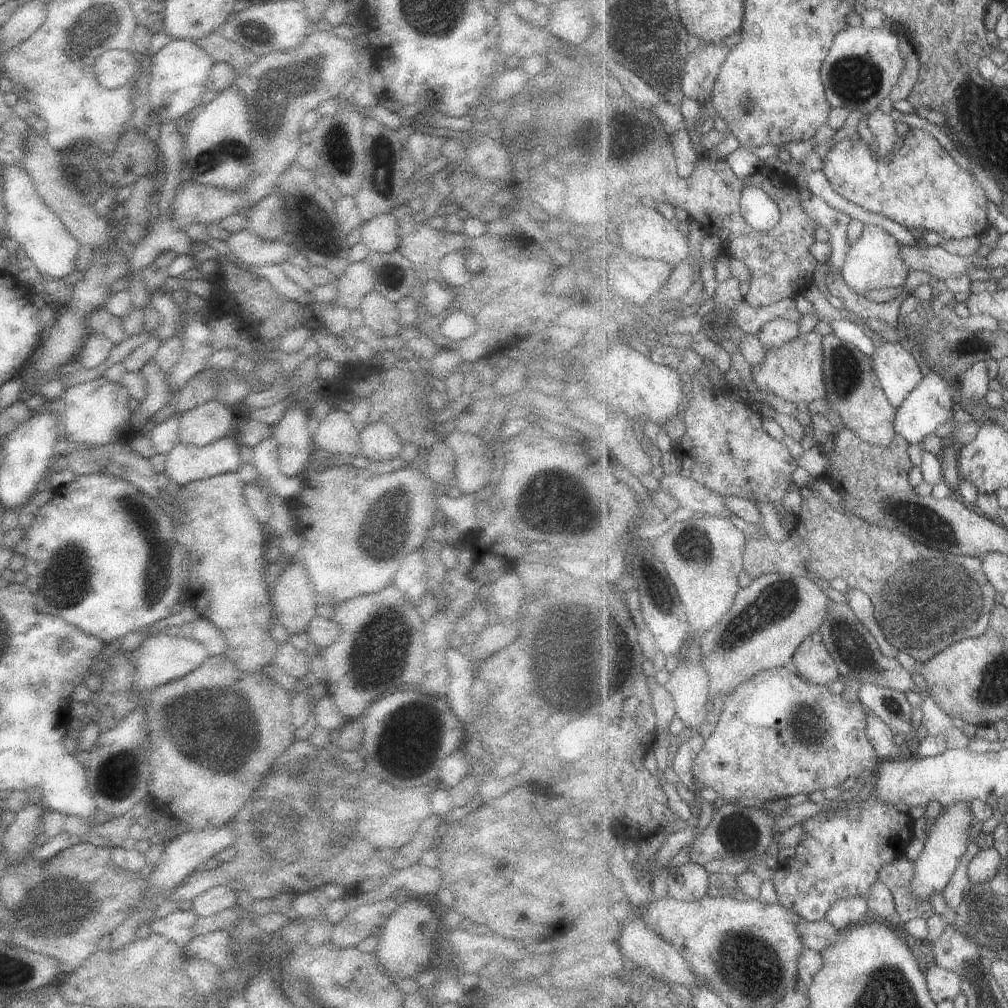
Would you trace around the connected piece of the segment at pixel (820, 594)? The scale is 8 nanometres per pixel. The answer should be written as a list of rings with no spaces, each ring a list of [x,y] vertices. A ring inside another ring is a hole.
[[[769,572],[741,590],[729,614],[703,638],[703,666],[710,678],[709,698],[713,706],[726,699],[747,678],[767,669],[791,666],[793,656],[829,616],[831,599],[809,577]],[[757,620],[759,626],[757,626]]]

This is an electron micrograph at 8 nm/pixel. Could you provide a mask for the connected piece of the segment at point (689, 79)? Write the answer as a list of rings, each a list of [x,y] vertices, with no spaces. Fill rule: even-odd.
[[[721,43],[702,44],[688,54],[681,76],[681,92],[701,104],[712,96],[721,67],[732,48]]]

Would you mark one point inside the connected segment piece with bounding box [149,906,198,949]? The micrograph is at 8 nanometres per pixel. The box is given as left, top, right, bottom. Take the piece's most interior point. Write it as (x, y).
(178, 926)

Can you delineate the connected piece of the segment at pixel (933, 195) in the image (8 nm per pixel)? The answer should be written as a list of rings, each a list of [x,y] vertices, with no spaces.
[[[913,129],[903,136],[898,149],[890,156],[881,155],[875,145],[860,138],[843,139],[829,148],[822,169],[837,194],[862,206],[867,212],[882,214],[898,222],[910,231],[935,230],[944,239],[979,237],[990,227],[987,224],[987,194],[975,176],[953,160],[954,156],[939,144],[931,132]]]

